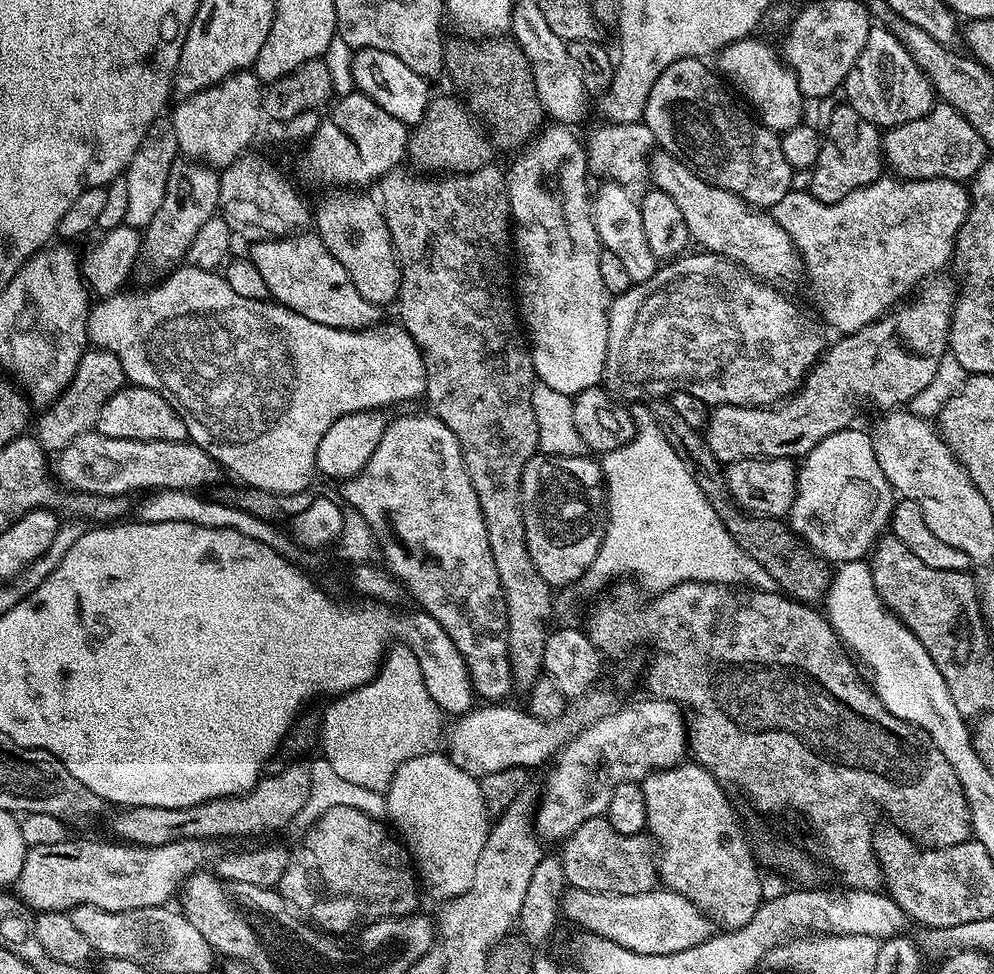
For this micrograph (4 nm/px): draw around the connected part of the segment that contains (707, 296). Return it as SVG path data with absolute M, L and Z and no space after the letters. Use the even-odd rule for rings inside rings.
M703 250L697 251L697 256L681 255L671 261L667 266L661 267L651 280L633 283L628 292L617 295L612 300L612 309L607 309L606 323L608 326L608 357L604 363L603 387L607 389L613 397L621 401L645 400L651 401L653 398L668 398L674 392L685 392L694 398L698 398L709 406L719 406L722 404L743 404L745 406L775 406L788 399L803 385L809 372L816 367L822 353L825 351L826 343L820 337L820 332L816 328L811 328L804 321L804 316L782 296L775 287L767 286L759 282L755 277L741 267L732 263L724 256L716 256L712 252Z

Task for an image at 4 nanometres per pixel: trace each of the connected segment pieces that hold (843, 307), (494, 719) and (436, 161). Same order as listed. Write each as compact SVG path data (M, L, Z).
M891 174L881 175L880 179L872 184L867 184L850 194L846 194L846 198L842 198L833 204L818 202L818 198L814 198L811 191L796 191L789 190L782 198L774 219L786 230L786 234L792 239L793 246L799 253L803 271L806 273L806 280L808 276L808 284L812 287L812 300L816 303L816 308L820 311L821 318L836 331L836 334L857 332L858 330L862 330L870 322L879 320L893 305L903 301L917 285L937 275L941 270L944 270L947 264L949 267L956 250L956 235L958 234L958 230L964 225L964 219L968 213L970 203L969 189L961 181L943 180L942 178L934 178L933 180L902 180Z
M496 702L491 706L473 707L471 712L465 712L453 723L456 725L449 736L447 733L446 740L452 743L450 759L472 776L479 778L511 768L535 770L552 755L555 757L566 744L559 723L539 720L527 710L519 712L516 708L503 708L504 706L503 703Z
M455 95L452 96L440 96L437 100L435 97L429 103L419 124L411 129L407 155L410 160L412 156L417 169L427 170L432 174L455 174L477 172L489 163L488 155L491 154L492 148L494 149L493 141L486 135L477 117Z

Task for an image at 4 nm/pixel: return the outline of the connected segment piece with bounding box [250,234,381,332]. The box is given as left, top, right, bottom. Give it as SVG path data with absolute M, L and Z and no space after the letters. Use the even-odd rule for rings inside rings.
M287 235L271 240L257 240L251 245L250 259L254 266L258 266L258 274L262 274L266 282L269 297L275 303L284 304L290 310L302 314L302 318L310 318L310 322L322 322L322 326L345 328L351 332L373 327L379 321L376 319L379 318L381 309L358 294L354 282L350 282L350 274L346 274L342 262L338 262L338 258L334 258L334 254L326 250L320 235L311 235L300 236L297 240L292 240L293 237Z

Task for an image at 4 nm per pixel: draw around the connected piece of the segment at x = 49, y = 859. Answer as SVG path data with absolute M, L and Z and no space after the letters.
M69 838L54 846L34 846L28 849L22 874L14 885L20 899L36 912L65 912L80 904L98 906L102 910L121 912L150 906L164 906L172 895L177 895L184 881L201 867L204 852L201 841L170 842L157 848L142 848L134 844L115 842L103 844L100 840L75 840Z

